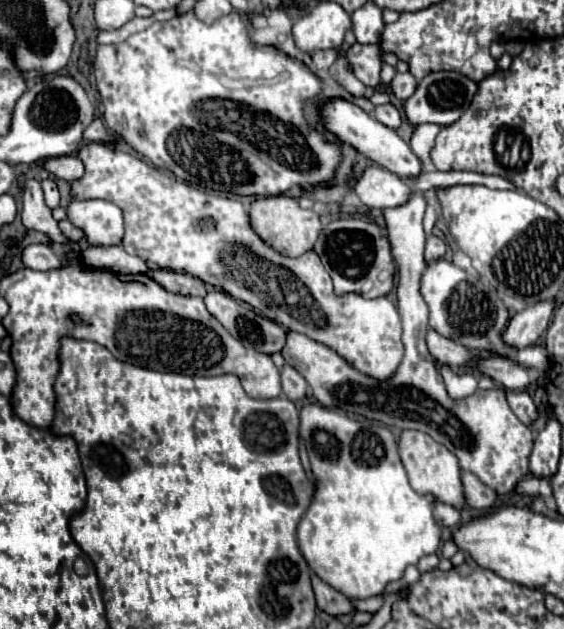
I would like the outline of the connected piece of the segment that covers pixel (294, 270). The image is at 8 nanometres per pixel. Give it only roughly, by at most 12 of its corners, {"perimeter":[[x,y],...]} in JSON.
{"perimeter":[[114,144],[74,200],[124,212],[122,246],[192,274],[386,380],[398,308],[342,298],[316,252],[282,256],[248,208]]}

